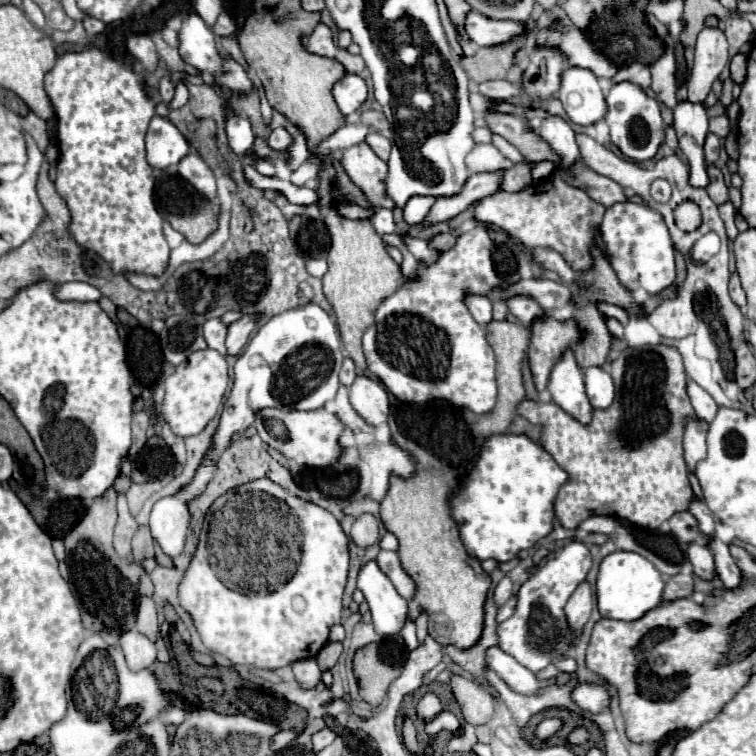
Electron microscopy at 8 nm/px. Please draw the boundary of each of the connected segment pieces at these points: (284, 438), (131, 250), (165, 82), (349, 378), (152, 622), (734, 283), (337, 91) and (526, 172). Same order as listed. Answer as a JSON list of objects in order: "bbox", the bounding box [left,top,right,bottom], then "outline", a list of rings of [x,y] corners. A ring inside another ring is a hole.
[{"bbox":[254,408,342,468],"outline":[[[324,408],[312,410],[312,412],[298,412],[298,410],[258,412],[254,426],[264,442],[268,442],[272,448],[280,450],[286,458],[294,460],[300,468],[304,468],[304,466],[324,468],[324,466],[336,464],[336,458],[340,452],[338,450],[338,434],[342,430],[342,424],[334,414],[326,412]]]},{"bbox":[44,48,170,276],"outline":[[[100,48],[62,54],[56,66],[44,76],[46,94],[58,118],[58,150],[56,190],[70,210],[70,236],[88,252],[98,254],[116,274],[148,274],[164,276],[170,262],[170,246],[162,232],[162,216],[154,206],[156,178],[146,162],[146,130],[156,114],[156,102],[142,90],[142,72],[114,60]]]},{"bbox":[160,76,176,104],"outline":[[[164,76],[162,80],[160,80],[160,96],[162,96],[162,100],[168,104],[168,102],[172,102],[172,98],[174,98],[174,88],[176,88],[176,84],[170,80],[170,76]]]},{"bbox":[340,358,356,386],"outline":[[[346,358],[346,360],[344,360],[344,366],[342,366],[342,370],[340,370],[340,382],[342,382],[344,386],[350,386],[350,384],[354,382],[354,378],[356,378],[354,362],[352,362],[350,358]]]},{"bbox":[136,596,160,640],"outline":[[[144,596],[138,608],[138,618],[136,618],[136,630],[144,632],[148,638],[156,640],[156,636],[160,634],[160,624],[158,624],[158,614],[156,614],[156,606],[152,602],[150,596]]]},{"bbox":[730,274,746,310],"outline":[[[732,274],[732,278],[730,278],[730,296],[732,296],[732,300],[744,310],[744,306],[746,306],[746,294],[744,294],[744,290],[742,290],[742,286],[740,286],[738,274]]]},{"bbox":[332,74,368,116],"outline":[[[346,74],[340,82],[336,82],[332,94],[334,94],[338,108],[348,116],[364,106],[368,98],[368,86],[360,76]]]},{"bbox":[504,164,532,192],"outline":[[[516,164],[510,170],[506,170],[504,182],[510,182],[510,192],[522,192],[532,184],[531,169],[524,164]]]}]

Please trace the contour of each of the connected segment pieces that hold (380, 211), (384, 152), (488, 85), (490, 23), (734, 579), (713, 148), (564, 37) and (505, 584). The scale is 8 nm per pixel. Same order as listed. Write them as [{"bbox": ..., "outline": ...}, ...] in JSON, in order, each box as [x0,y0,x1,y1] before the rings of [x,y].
[{"bbox":[372,208,396,234],"outline":[[[376,208],[374,216],[372,216],[372,224],[374,224],[374,228],[376,228],[378,234],[390,234],[390,232],[396,230],[394,214],[388,208]]]},{"bbox":[366,132,392,160],"outline":[[[372,132],[372,134],[366,136],[366,142],[368,142],[368,146],[378,154],[378,158],[388,160],[388,156],[390,156],[390,146],[392,146],[388,138],[380,136],[378,132]]]},{"bbox":[476,80,522,100],"outline":[[[506,80],[482,82],[482,84],[478,84],[476,90],[478,90],[480,94],[486,94],[486,96],[498,98],[498,100],[504,100],[504,98],[510,98],[510,96],[520,96],[520,94],[522,94],[520,84],[510,84],[510,82],[506,82]]]},{"bbox":[464,10,524,46],"outline":[[[470,10],[466,14],[466,26],[464,26],[464,34],[468,40],[476,42],[478,46],[492,46],[504,40],[510,40],[512,36],[524,32],[522,24],[518,22],[502,22],[502,20],[494,20],[494,18],[486,18],[484,14],[478,14],[476,10]]]},{"bbox":[708,538,742,590],"outline":[[[712,538],[712,542],[708,544],[708,548],[710,548],[712,554],[714,554],[716,572],[718,572],[720,580],[724,582],[724,588],[728,588],[728,590],[738,588],[740,582],[742,582],[742,570],[738,570],[734,558],[730,556],[728,544],[720,542],[718,538]]]},{"bbox":[704,134,720,164],"outline":[[[708,134],[706,144],[704,144],[704,154],[706,154],[708,164],[718,160],[718,150],[720,150],[720,138],[716,134]]]},{"bbox":[536,28,616,78],"outline":[[[578,28],[572,30],[538,30],[536,32],[536,44],[540,46],[558,46],[566,56],[572,66],[588,68],[598,76],[612,78],[616,74],[616,66],[608,62],[604,54],[600,54],[594,44],[586,38],[586,34]]]},{"bbox":[494,578,512,608],"outline":[[[502,578],[500,582],[498,582],[498,586],[494,588],[494,602],[496,602],[496,606],[500,608],[500,606],[504,606],[506,604],[506,600],[512,596],[512,582],[510,582],[510,578]]]}]

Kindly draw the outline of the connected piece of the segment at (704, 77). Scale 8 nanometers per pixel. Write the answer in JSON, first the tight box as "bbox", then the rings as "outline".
{"bbox":[688,28,728,104],"outline":[[[704,28],[698,34],[694,66],[688,80],[688,100],[702,104],[720,72],[728,64],[728,42],[718,28]]]}

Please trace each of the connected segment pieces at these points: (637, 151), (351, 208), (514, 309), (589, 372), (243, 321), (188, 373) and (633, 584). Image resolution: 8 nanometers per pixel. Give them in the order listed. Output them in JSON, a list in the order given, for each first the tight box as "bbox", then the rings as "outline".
[{"bbox":[606,82,664,162],"outline":[[[618,82],[606,94],[606,106],[606,124],[610,128],[612,144],[618,146],[622,154],[634,162],[654,158],[660,144],[664,142],[664,120],[660,116],[658,102],[646,96],[646,92],[634,82]]]},{"bbox":[338,204,372,218],"outline":[[[338,204],[338,214],[342,216],[348,216],[348,218],[370,218],[372,212],[368,208],[362,208],[362,206],[354,206],[354,204]]]},{"bbox":[504,294,542,328],"outline":[[[516,294],[510,298],[504,298],[510,314],[514,314],[518,320],[522,320],[522,324],[528,328],[530,322],[538,316],[542,316],[542,306],[528,294]]]},{"bbox":[584,368,614,408],"outline":[[[586,368],[584,384],[592,408],[608,408],[614,402],[614,382],[604,368]]]},{"bbox":[226,314,260,354],"outline":[[[244,314],[240,320],[228,326],[228,338],[226,338],[228,354],[238,354],[242,350],[242,346],[248,342],[248,336],[256,328],[258,320],[260,320],[260,314]]]},{"bbox":[162,348,228,438],"outline":[[[210,348],[192,352],[182,364],[176,366],[174,374],[166,378],[166,398],[162,404],[162,416],[170,424],[172,432],[182,438],[200,434],[206,428],[206,424],[218,414],[226,388],[228,388],[226,356]]]},{"bbox":[596,550,664,620],"outline":[[[616,550],[608,554],[598,572],[596,580],[596,596],[598,596],[598,610],[604,618],[614,620],[638,620],[648,610],[656,608],[662,600],[664,582],[660,578],[660,572],[640,554]]]}]

